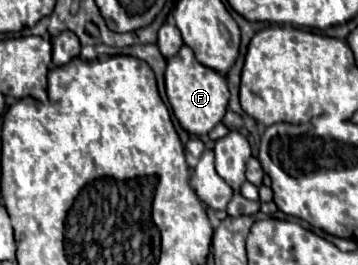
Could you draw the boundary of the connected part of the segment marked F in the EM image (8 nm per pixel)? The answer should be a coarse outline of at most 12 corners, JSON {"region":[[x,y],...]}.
{"region":[[188,46],[168,60],[166,96],[180,126],[208,134],[228,108],[226,78]]}

